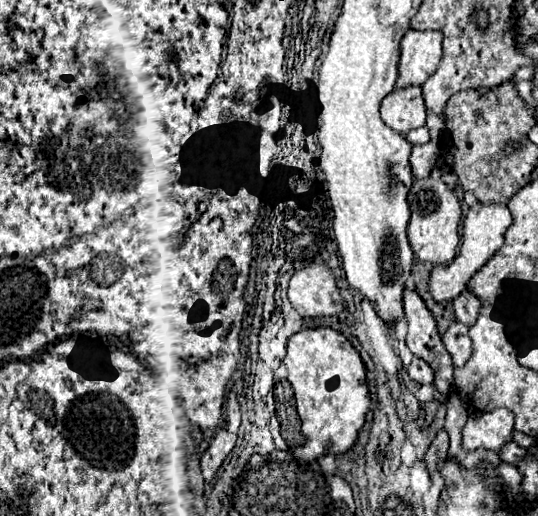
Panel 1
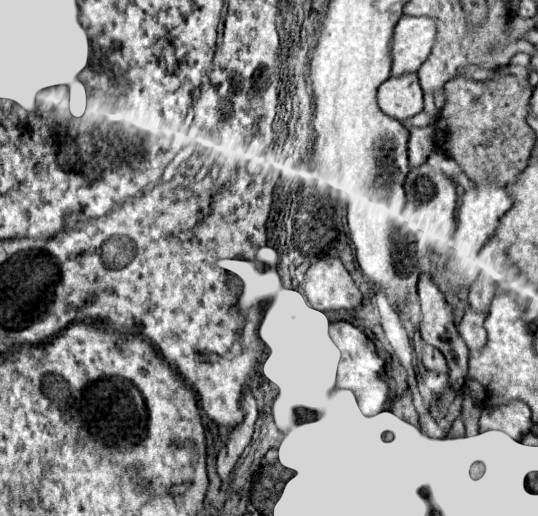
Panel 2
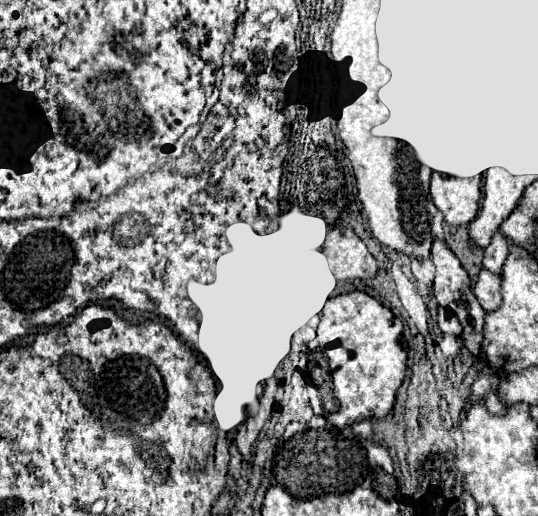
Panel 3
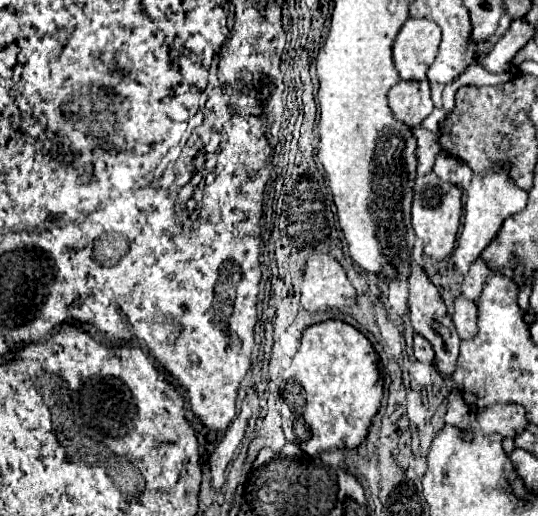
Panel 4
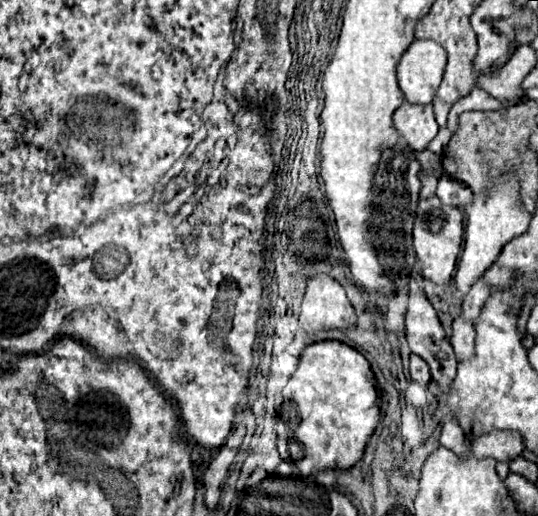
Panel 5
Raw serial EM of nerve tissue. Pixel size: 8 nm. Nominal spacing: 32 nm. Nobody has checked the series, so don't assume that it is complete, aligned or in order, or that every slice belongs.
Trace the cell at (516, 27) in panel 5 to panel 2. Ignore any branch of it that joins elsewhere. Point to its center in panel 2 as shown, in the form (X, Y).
(474, 1)

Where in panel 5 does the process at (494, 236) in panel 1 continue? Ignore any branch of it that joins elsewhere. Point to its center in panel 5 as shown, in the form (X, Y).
(495, 216)

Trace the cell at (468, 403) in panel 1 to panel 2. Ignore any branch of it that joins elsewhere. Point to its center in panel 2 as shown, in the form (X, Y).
(508, 368)

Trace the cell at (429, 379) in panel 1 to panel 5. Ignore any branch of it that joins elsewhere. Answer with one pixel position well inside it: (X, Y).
(419, 367)

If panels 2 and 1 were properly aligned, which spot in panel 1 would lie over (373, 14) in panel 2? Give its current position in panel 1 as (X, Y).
(377, 28)

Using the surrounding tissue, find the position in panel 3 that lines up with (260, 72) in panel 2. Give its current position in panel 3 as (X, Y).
(282, 50)

